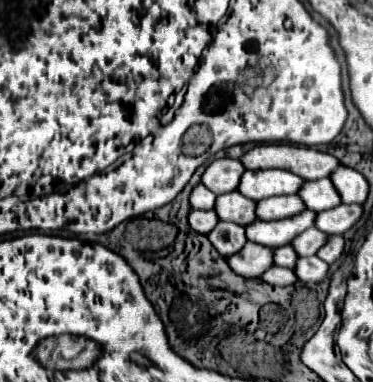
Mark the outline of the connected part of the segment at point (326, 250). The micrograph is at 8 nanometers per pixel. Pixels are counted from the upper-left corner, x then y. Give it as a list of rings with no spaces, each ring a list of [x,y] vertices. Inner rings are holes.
[[[331,236],[331,240],[327,242],[327,246],[323,246],[317,254],[319,254],[321,260],[325,260],[327,264],[333,264],[333,262],[337,262],[337,260],[341,258],[343,248],[345,248],[343,236]]]

